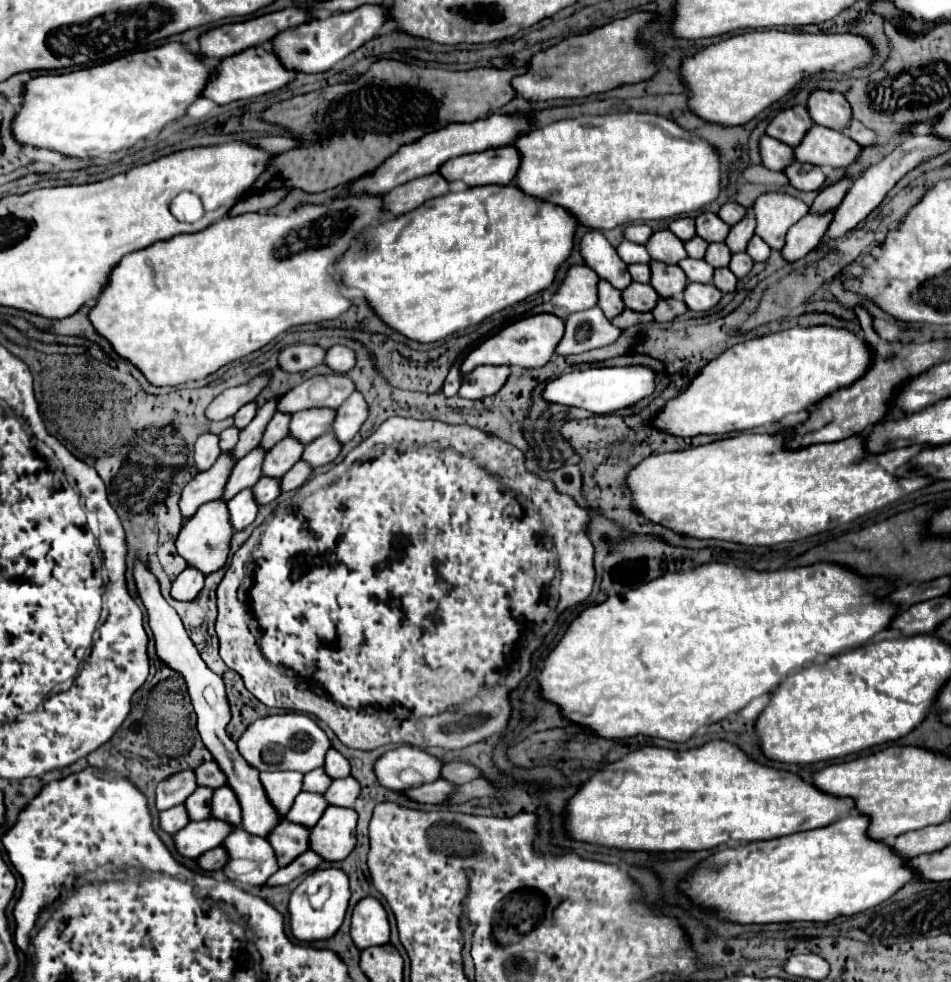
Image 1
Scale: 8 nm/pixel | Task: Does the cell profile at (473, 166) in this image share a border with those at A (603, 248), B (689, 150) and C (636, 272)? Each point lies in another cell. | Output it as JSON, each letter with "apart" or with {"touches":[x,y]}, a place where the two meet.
{"A":"apart","B":{"touches":[519,161]},"C":"apart"}

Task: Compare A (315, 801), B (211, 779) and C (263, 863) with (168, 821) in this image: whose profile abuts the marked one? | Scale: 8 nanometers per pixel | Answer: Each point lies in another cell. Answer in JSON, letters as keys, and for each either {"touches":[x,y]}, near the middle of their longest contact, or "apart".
{"A":"apart","B":"apart","C":"apart"}

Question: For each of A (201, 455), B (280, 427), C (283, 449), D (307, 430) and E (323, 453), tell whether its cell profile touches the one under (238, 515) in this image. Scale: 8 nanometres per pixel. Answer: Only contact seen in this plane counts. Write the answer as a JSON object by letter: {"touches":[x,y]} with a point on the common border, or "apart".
{"A":"apart","B":"apart","C":"apart","D":"apart","E":"apart"}

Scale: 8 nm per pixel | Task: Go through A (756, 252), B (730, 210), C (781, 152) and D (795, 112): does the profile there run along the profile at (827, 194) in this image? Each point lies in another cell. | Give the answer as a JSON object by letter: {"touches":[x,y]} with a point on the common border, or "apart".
{"A":"apart","B":"apart","C":"apart","D":"apart"}

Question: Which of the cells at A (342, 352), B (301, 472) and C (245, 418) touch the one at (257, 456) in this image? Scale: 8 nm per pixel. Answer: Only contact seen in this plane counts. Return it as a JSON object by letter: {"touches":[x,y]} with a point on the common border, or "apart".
{"A":"apart","B":"apart","C":"apart"}

